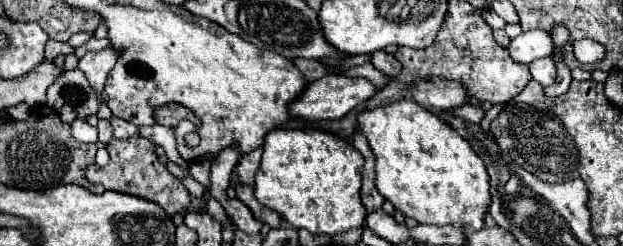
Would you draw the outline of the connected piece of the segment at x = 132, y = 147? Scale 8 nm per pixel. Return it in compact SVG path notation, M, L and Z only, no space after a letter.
M130 137L130 139L112 139L112 145L108 145L110 153L110 165L106 167L88 167L86 177L92 183L100 183L110 191L126 193L126 195L136 195L144 197L148 201L158 203L168 215L180 213L190 205L190 195L186 187L156 159L154 155L154 143L146 137Z

